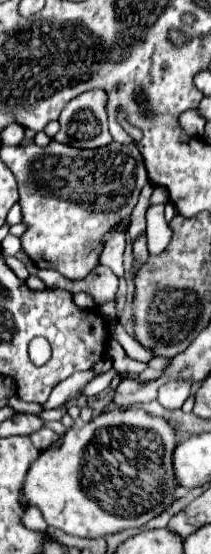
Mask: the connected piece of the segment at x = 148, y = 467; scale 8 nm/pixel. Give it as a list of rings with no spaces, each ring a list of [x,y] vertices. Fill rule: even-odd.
[[[141,408],[109,410],[85,426],[75,424],[65,432],[63,444],[57,450],[43,450],[39,454],[25,478],[23,504],[39,506],[49,526],[79,538],[103,538],[127,528],[141,528],[175,500],[173,492],[179,488],[179,482],[173,472],[173,452],[177,444],[177,432],[165,418],[151,416]]]

